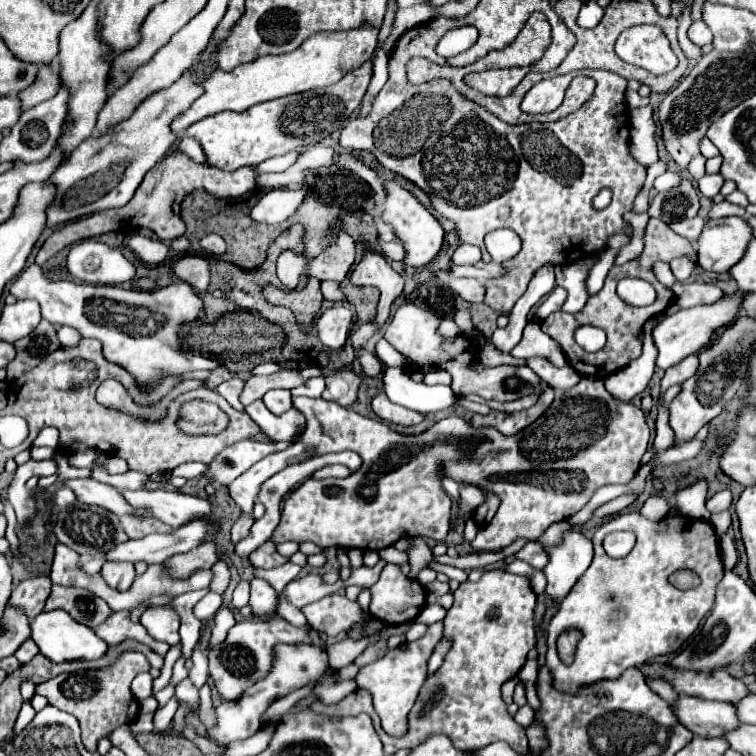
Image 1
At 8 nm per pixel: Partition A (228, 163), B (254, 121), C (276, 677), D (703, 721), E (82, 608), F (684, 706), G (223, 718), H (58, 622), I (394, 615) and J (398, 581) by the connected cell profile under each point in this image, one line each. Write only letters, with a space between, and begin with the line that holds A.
A B
C G
D F
E
H
I J

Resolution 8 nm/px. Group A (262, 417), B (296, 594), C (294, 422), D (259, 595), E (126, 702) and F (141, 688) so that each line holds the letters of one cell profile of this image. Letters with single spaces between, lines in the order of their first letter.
A C
B
D
E
F

